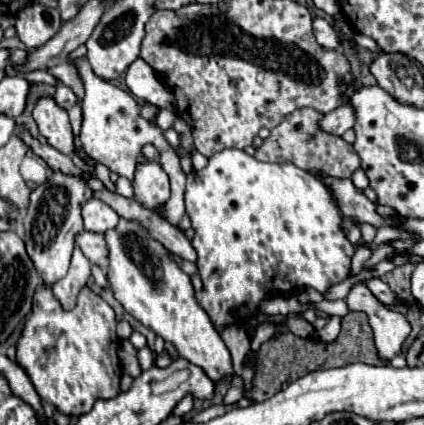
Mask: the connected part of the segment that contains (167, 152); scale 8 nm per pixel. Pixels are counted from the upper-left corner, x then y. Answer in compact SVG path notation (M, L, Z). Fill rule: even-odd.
M85 58L75 60L75 64L79 66L79 70L83 70L83 84L85 84L85 98L81 102L83 122L81 122L79 138L81 138L81 144L83 144L85 152L87 152L87 156L97 160L99 164L107 166L117 176L125 176L125 178L133 180L137 166L149 162L145 158L145 154L143 154L143 148L147 144L155 146L157 152L159 152L159 164L167 172L169 182L171 182L171 196L161 206L157 206L157 212L159 212L161 218L165 218L167 222L177 226L181 222L181 218L185 216L185 204L183 204L185 172L181 168L177 152L165 140L163 130L157 124L153 124L151 120L145 120L141 116L141 108L139 108L137 100L129 92L123 92L121 88L113 86L111 82L95 76L95 72L91 70L91 66L89 66L89 62Z

